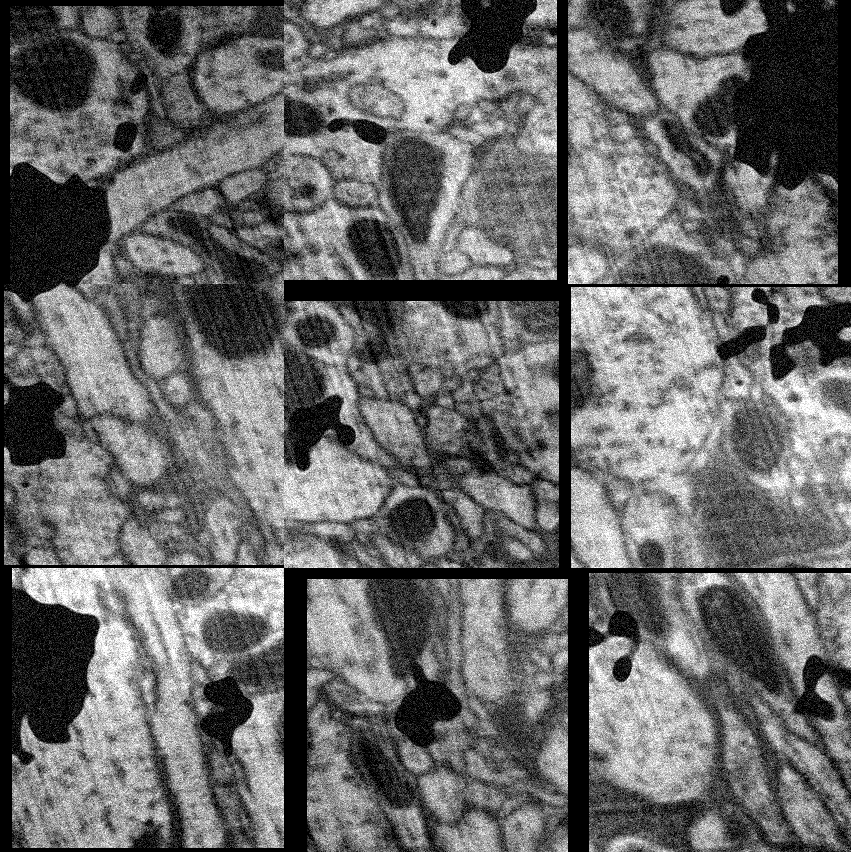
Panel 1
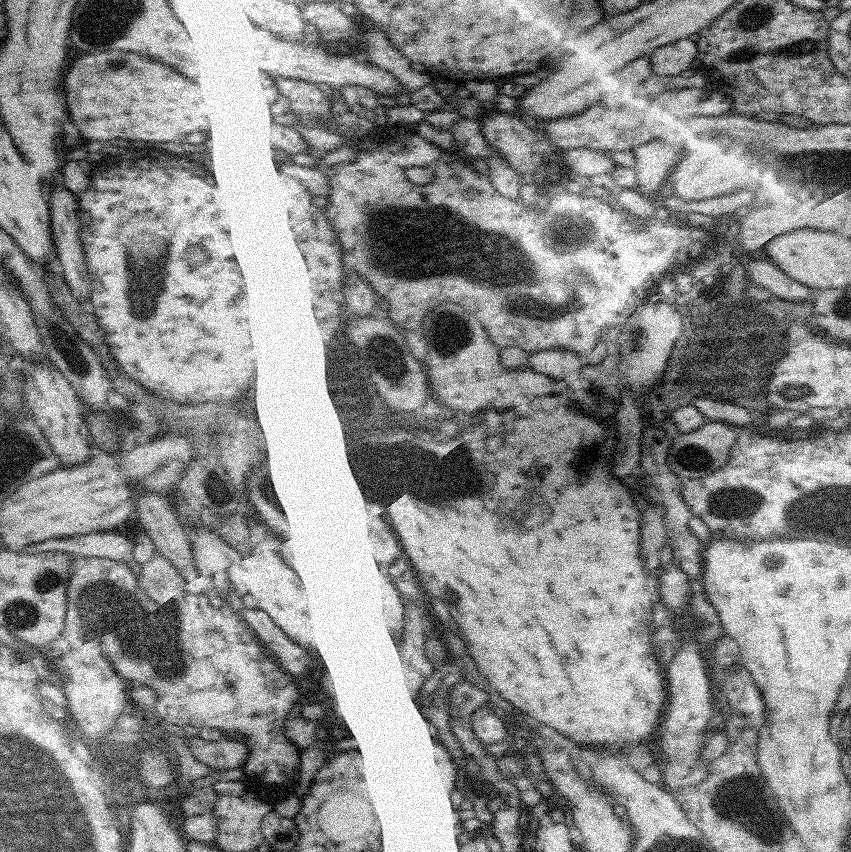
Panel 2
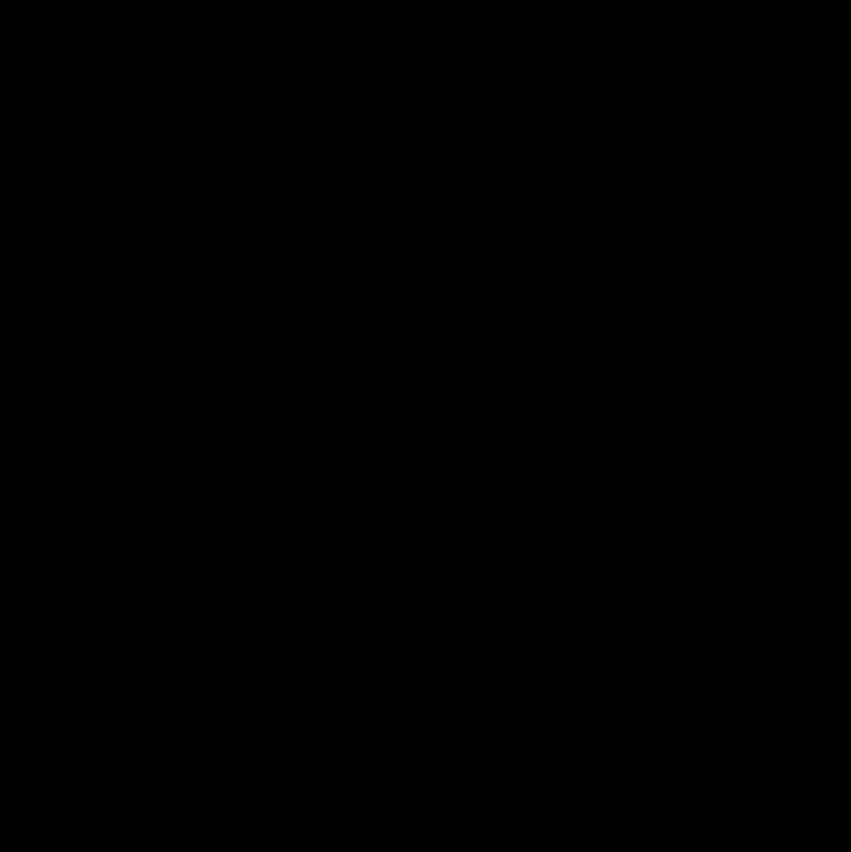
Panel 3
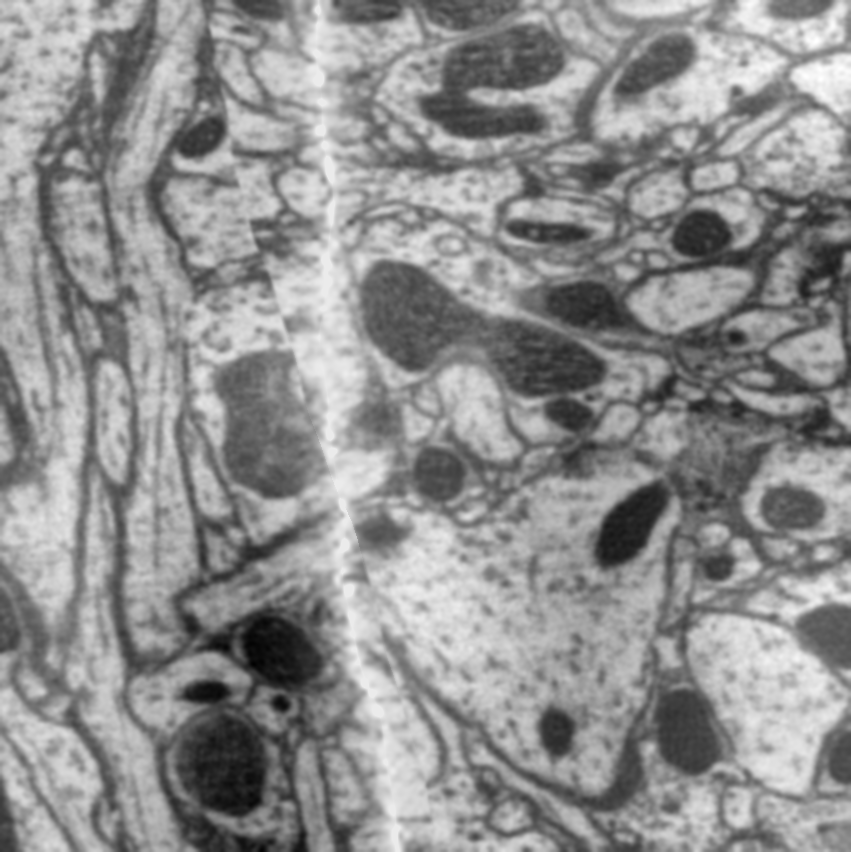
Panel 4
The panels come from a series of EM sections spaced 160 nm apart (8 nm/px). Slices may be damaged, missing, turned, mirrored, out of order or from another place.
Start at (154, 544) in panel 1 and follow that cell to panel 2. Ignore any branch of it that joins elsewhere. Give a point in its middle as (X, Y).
(303, 734)

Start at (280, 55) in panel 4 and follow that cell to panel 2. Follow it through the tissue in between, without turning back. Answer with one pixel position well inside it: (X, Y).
(258, 4)

